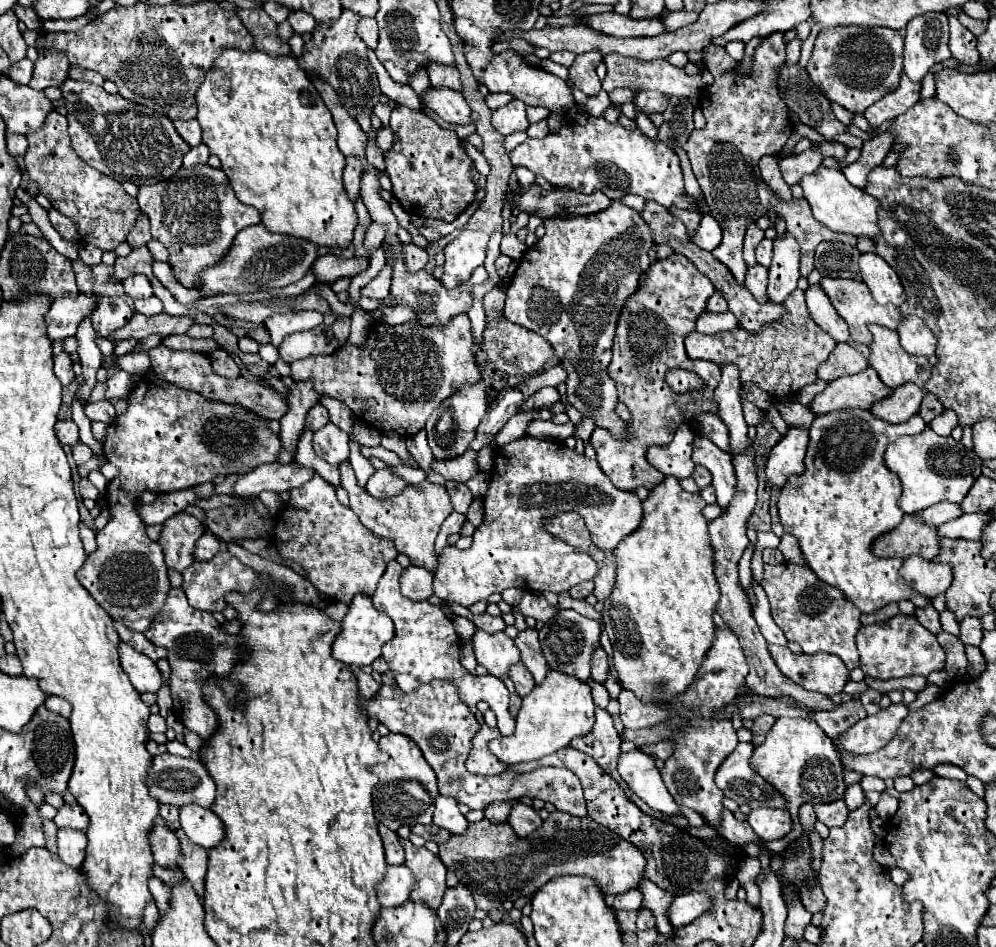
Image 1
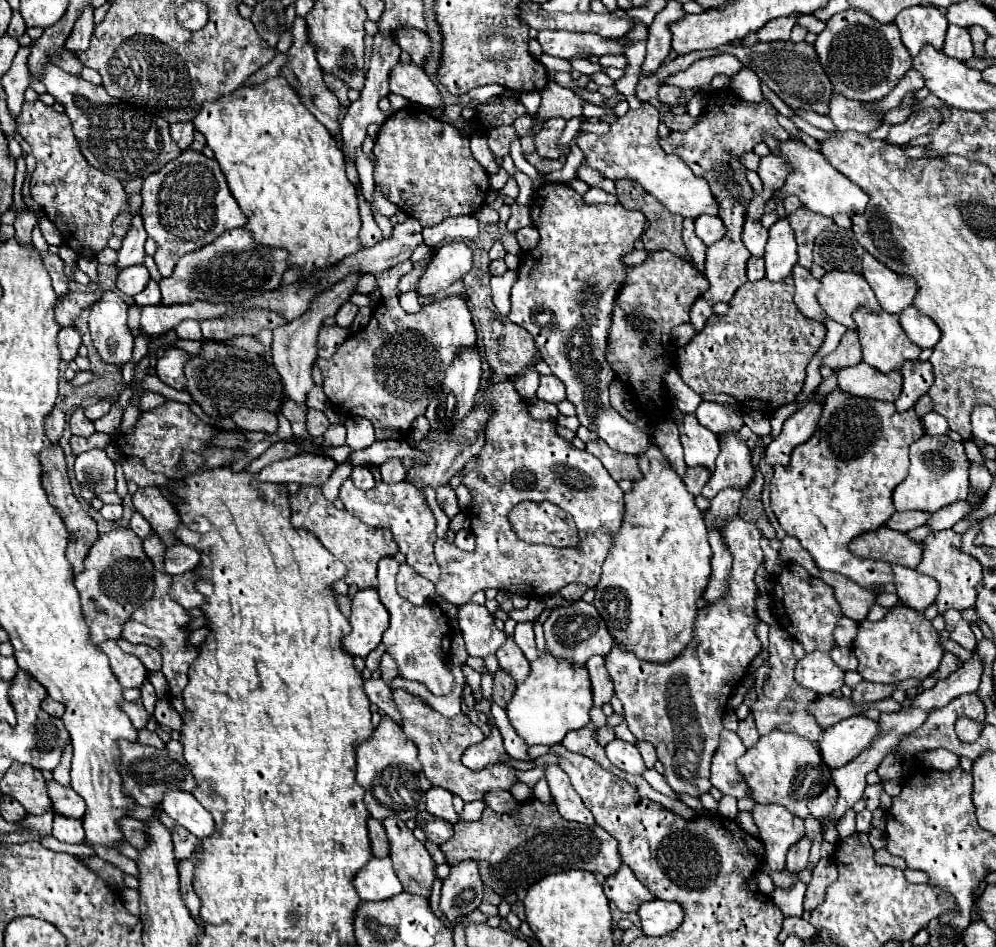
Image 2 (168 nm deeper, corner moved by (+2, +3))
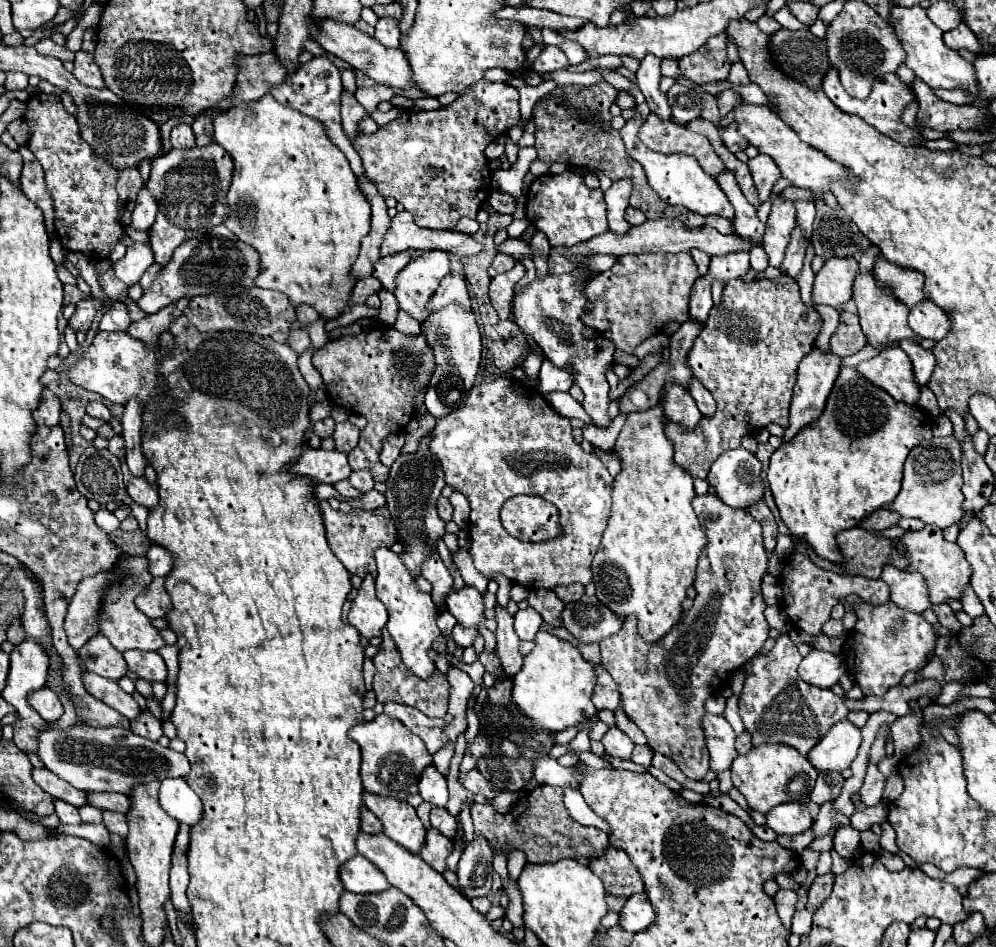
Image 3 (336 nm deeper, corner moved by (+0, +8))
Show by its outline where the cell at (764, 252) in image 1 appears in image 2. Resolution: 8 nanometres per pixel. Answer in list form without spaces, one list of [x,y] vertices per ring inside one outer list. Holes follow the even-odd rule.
[[[745,220],[745,228],[743,228],[743,244],[747,246],[747,250],[761,258],[765,254],[765,246],[767,246],[767,230],[759,224],[759,222],[749,222]]]

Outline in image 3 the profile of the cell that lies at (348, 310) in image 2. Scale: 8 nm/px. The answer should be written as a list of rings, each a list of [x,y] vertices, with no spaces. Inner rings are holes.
[[[373,275],[357,281],[357,285],[355,285],[353,293],[351,293],[351,305],[355,305],[355,303],[365,303],[365,299],[367,299],[369,295],[373,295],[373,293],[379,293],[381,287],[383,287],[381,281],[377,281],[377,277],[373,277]]]

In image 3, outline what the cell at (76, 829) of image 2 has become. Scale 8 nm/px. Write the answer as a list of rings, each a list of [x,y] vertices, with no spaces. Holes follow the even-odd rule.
[[[55,799],[55,813],[61,817],[63,823],[81,823],[79,811],[61,799]]]

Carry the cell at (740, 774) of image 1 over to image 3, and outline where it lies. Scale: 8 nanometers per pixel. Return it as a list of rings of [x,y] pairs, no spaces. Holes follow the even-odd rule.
[[[703,715],[703,733],[705,743],[711,755],[711,769],[715,773],[725,771],[731,767],[733,759],[737,757],[735,751],[735,731],[727,723],[723,715]]]

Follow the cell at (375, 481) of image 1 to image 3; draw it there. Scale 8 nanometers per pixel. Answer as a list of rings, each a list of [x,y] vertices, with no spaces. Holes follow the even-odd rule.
[[[353,471],[351,477],[349,477],[349,481],[351,481],[351,485],[353,485],[357,491],[361,491],[361,493],[371,491],[373,485],[375,485],[371,473],[367,473],[367,471]]]

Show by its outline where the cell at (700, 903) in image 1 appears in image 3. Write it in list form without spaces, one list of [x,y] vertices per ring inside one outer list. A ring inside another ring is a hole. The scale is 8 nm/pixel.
[[[635,893],[633,897],[627,899],[619,913],[619,927],[625,931],[643,931],[647,929],[655,919],[653,907],[647,901],[647,893]]]

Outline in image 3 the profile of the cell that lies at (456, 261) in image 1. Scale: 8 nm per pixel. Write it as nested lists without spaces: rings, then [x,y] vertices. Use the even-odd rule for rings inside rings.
[[[427,251],[411,259],[395,279],[393,295],[399,309],[423,323],[427,319],[427,303],[449,271],[449,255],[443,251]]]

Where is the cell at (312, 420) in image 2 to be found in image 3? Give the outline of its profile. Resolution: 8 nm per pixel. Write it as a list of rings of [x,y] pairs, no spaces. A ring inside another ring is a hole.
[[[327,417],[327,419],[323,419],[323,421],[317,421],[317,423],[315,423],[315,435],[317,435],[319,439],[331,437],[331,435],[333,435],[333,431],[335,431],[335,421],[333,421],[331,417]]]

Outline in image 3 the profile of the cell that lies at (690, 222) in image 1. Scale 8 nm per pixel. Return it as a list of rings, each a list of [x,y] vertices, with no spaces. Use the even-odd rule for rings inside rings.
[[[693,249],[691,255],[693,255],[695,263],[697,263],[697,271],[699,271],[699,275],[703,277],[703,275],[709,271],[709,257],[707,257],[707,253],[699,253],[697,249]]]

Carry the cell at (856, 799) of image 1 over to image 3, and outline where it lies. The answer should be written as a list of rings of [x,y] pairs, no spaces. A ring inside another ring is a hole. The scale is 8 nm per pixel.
[[[851,825],[839,827],[839,831],[835,833],[833,851],[837,851],[841,857],[849,859],[857,847],[859,847],[859,833]]]

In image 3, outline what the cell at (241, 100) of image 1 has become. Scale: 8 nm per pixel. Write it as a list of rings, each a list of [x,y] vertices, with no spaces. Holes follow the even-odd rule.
[[[271,95],[223,111],[215,117],[213,125],[213,139],[235,161],[233,181],[227,193],[231,211],[225,219],[225,227],[259,253],[257,287],[281,291],[295,309],[309,305],[325,321],[341,317],[355,287],[351,267],[357,261],[359,241],[369,233],[369,201],[357,187],[347,157],[327,141],[323,125],[313,117],[283,107]]]

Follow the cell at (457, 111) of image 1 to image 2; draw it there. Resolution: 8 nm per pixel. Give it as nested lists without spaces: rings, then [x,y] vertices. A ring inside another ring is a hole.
[[[397,64],[389,76],[391,92],[425,108],[441,108],[443,96],[431,78],[413,64]]]

